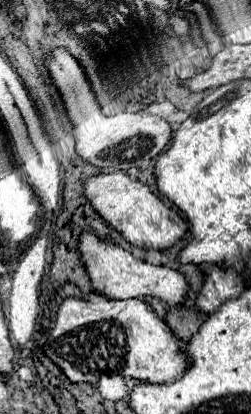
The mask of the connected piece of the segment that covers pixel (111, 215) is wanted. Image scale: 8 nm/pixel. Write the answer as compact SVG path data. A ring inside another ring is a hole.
M122 170L110 174L102 172L84 180L84 196L104 218L104 222L120 232L134 246L164 250L176 244L188 228L186 222L168 204L164 204L156 194L148 190L148 186L140 184L138 180L130 180L128 174Z

